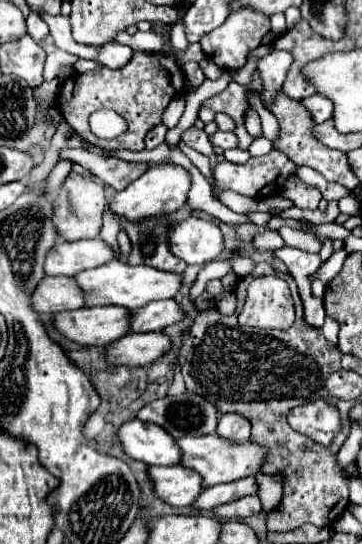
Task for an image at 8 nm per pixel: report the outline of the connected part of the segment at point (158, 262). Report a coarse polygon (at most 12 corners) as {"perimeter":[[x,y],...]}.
{"perimeter":[[170,213],[120,219],[132,241],[128,261],[182,275],[168,245]]}

